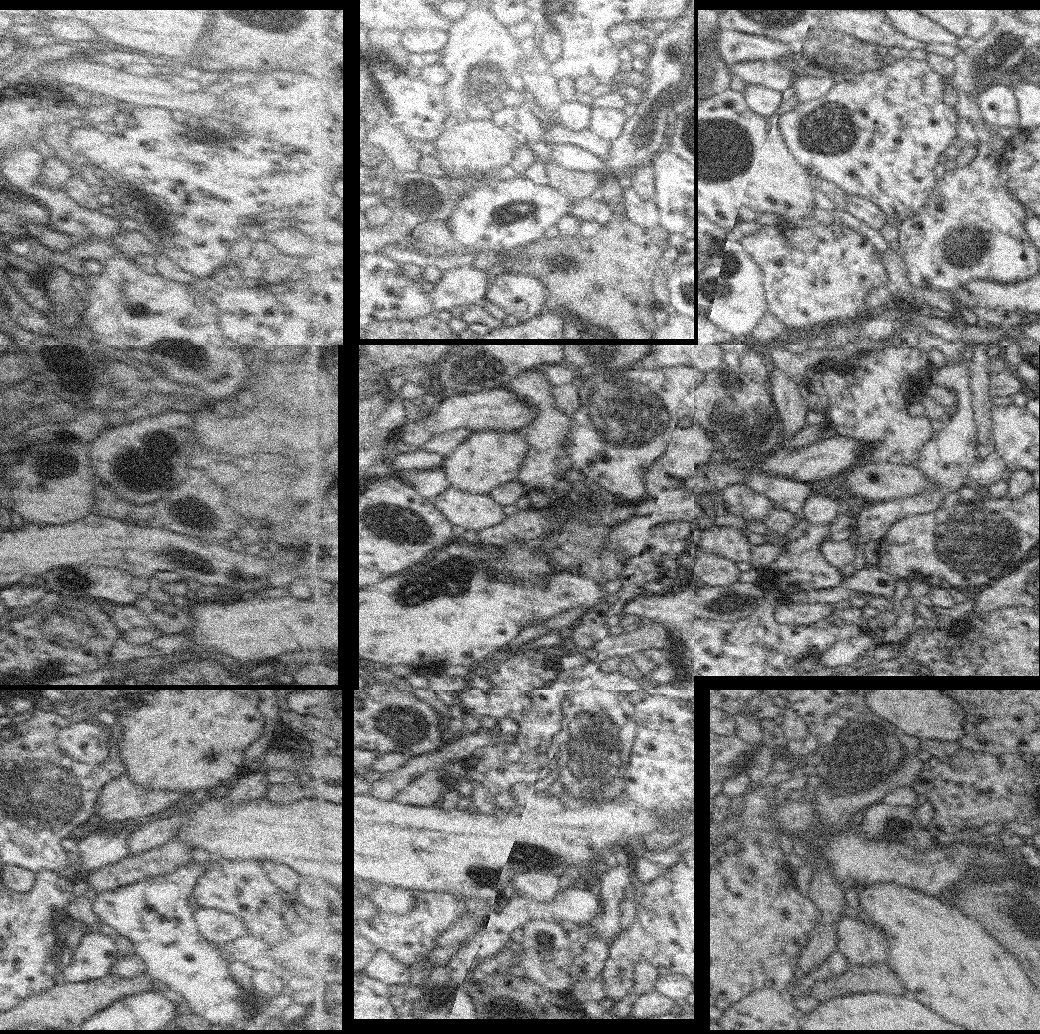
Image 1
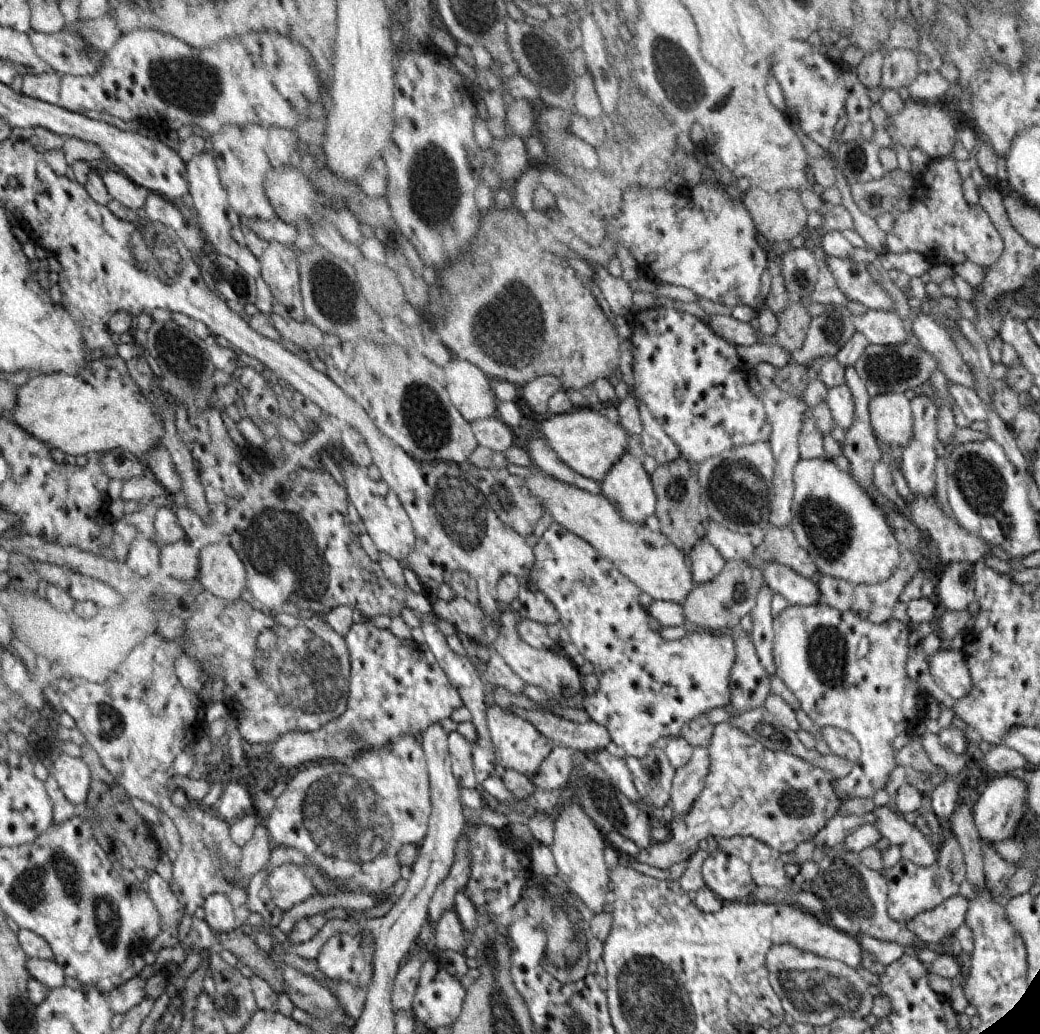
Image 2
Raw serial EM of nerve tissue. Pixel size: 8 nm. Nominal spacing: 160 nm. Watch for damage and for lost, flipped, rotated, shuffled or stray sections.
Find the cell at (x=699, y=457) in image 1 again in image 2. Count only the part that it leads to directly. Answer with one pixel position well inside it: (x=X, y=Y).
(x=656, y=567)

